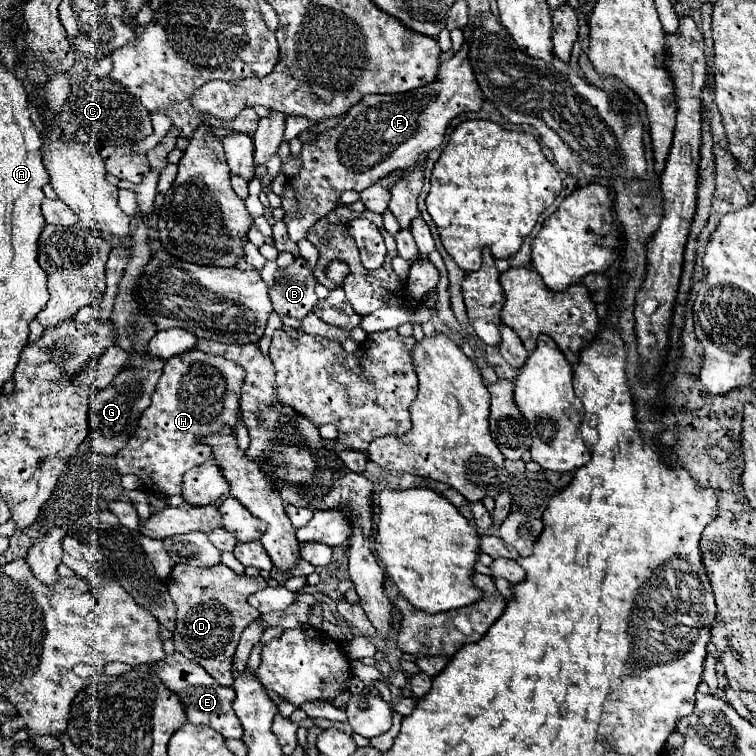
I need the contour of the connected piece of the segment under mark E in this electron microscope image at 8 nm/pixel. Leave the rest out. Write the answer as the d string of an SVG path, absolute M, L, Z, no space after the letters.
M179 652L165 656L165 660L154 664L154 669L159 678L163 680L163 684L177 692L179 700L185 706L187 712L187 720L191 724L203 724L213 728L215 732L219 732L223 738L239 738L241 736L241 722L237 720L235 712L233 712L233 700L235 700L235 690L221 686L217 680L213 680L199 664L193 664L191 660L187 660L185 656L181 656Z

